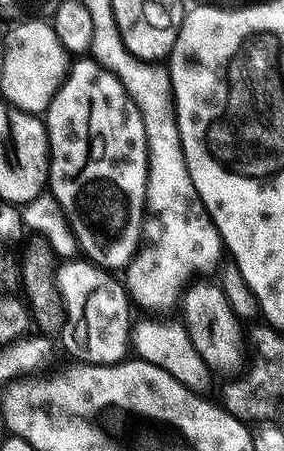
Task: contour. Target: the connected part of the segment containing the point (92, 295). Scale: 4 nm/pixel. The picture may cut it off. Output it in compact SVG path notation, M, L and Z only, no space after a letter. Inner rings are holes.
M73 257L61 262L56 269L56 287L60 290L60 296L64 302L64 327L58 333L58 339L64 342L64 347L77 360L85 364L96 364L98 366L110 366L120 363L129 354L130 334L134 322L132 315L133 304L126 290L125 284L116 280L117 276L113 272L96 266L95 263L83 258Z

